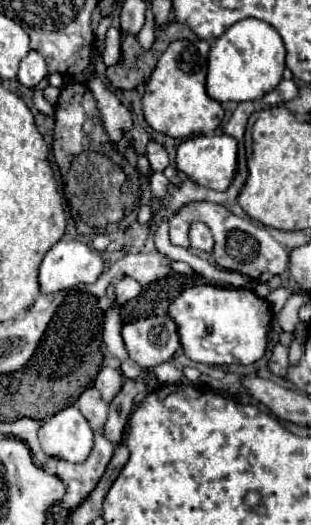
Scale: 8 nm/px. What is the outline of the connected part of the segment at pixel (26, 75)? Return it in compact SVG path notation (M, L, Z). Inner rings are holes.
M28 52L26 58L20 62L20 68L18 68L18 76L16 80L22 84L22 86L36 86L42 78L46 76L46 62L42 58L42 54L38 52Z

